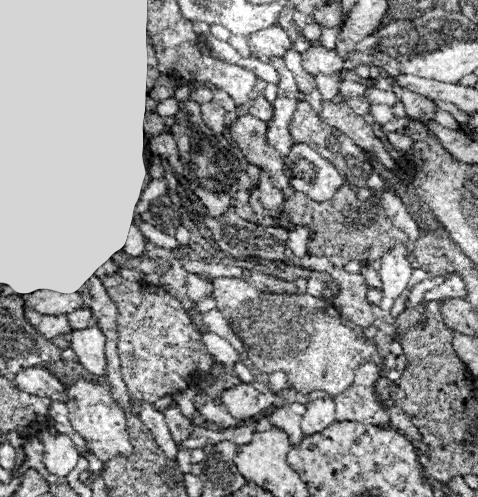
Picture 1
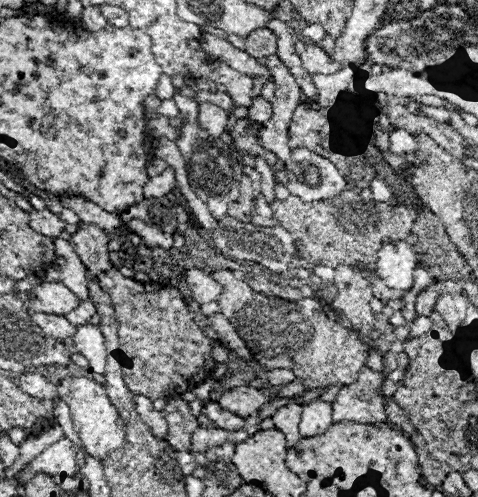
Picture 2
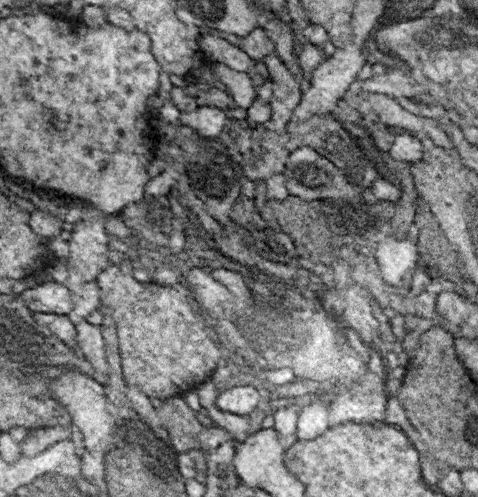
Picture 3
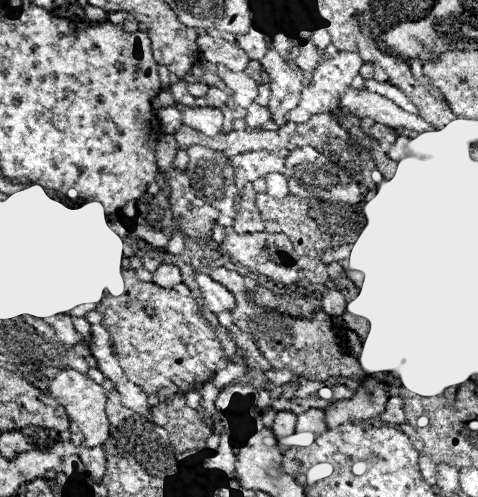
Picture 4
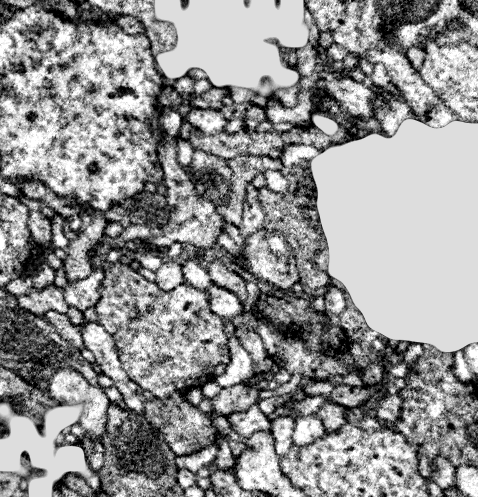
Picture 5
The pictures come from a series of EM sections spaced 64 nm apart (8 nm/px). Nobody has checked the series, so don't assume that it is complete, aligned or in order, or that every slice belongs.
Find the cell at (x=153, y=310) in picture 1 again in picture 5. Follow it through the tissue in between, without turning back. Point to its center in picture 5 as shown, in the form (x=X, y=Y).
(x=169, y=341)

